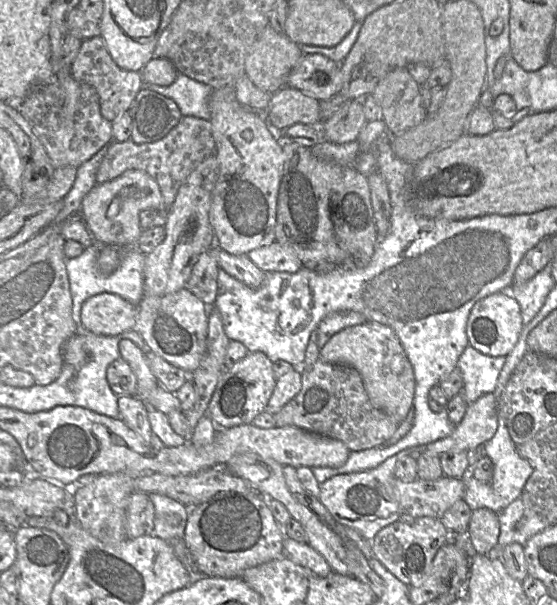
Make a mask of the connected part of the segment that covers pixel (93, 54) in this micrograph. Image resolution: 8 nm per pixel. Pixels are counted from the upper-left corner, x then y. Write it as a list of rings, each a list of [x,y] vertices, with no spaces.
[[[102,37],[83,40],[77,56],[70,66],[72,76],[95,88],[102,116],[113,122],[124,112],[128,112],[134,98],[144,86],[140,72],[120,68],[111,58]]]

